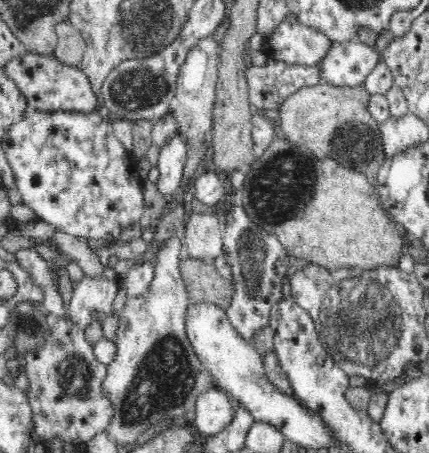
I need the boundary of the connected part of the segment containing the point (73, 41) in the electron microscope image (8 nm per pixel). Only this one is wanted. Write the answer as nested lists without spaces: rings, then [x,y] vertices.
[[[66,20],[57,24],[57,38],[53,56],[69,66],[79,67],[86,50],[82,34]]]

